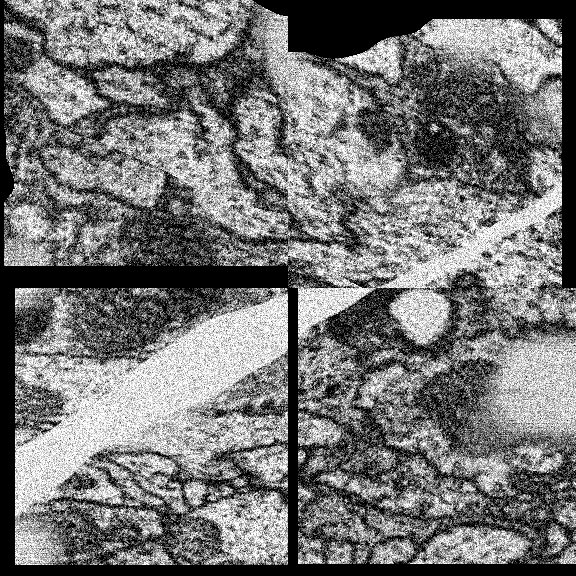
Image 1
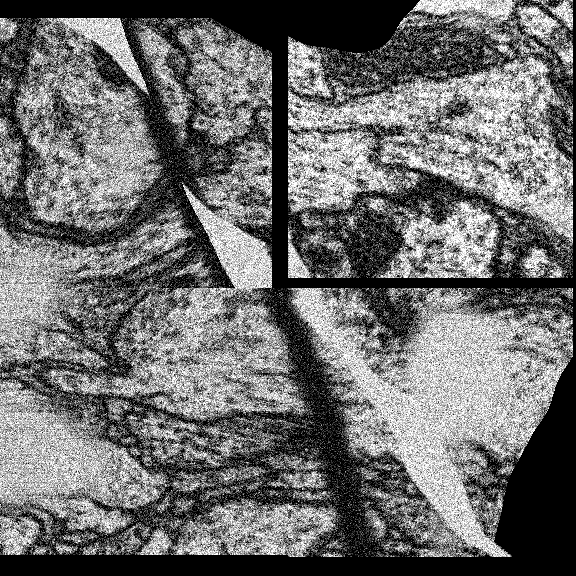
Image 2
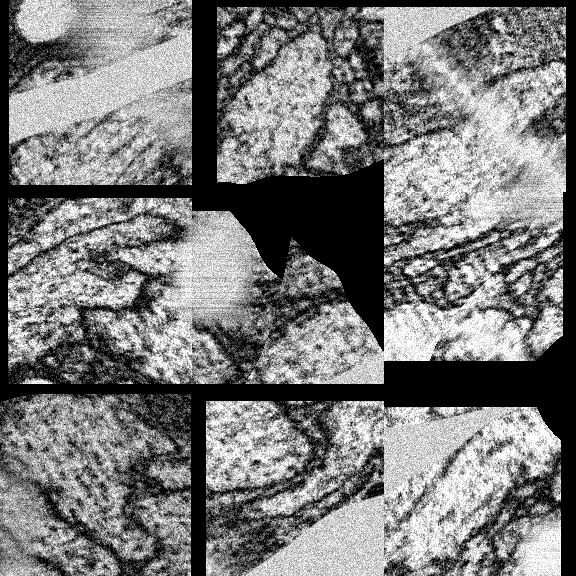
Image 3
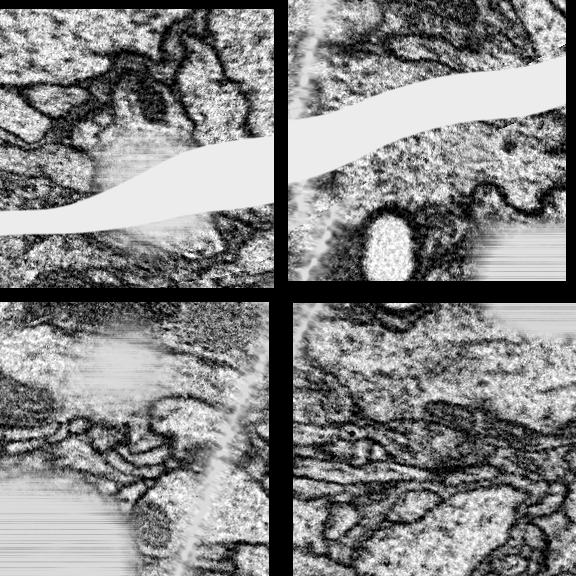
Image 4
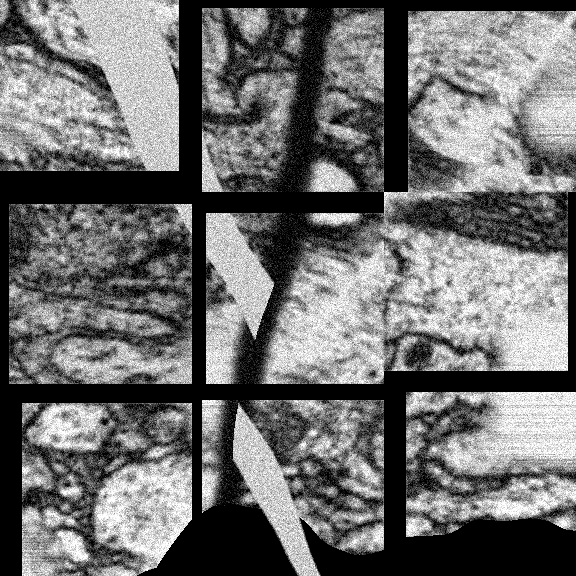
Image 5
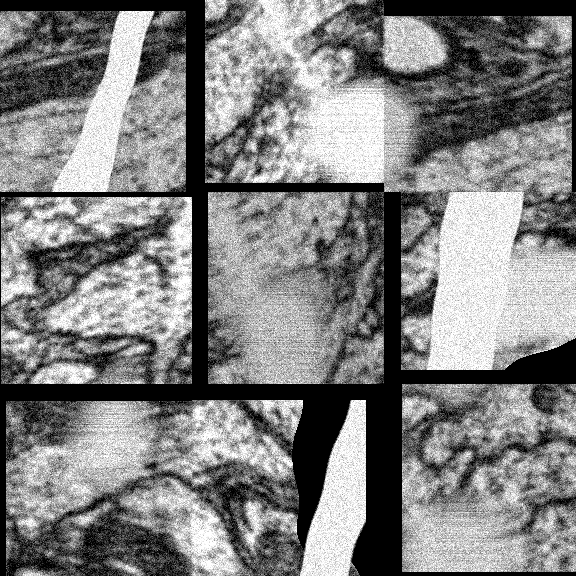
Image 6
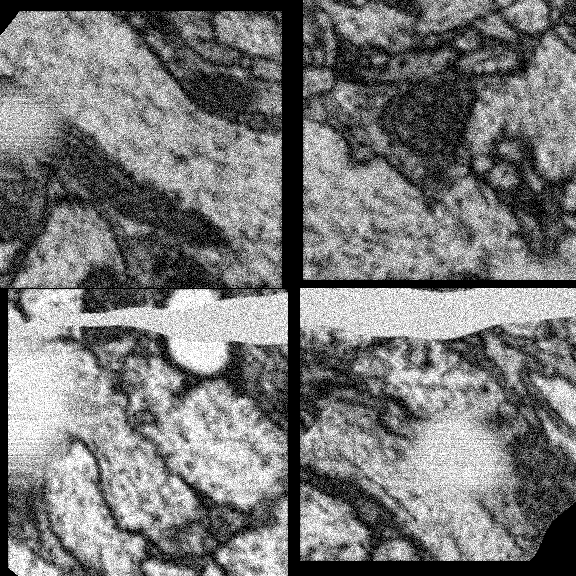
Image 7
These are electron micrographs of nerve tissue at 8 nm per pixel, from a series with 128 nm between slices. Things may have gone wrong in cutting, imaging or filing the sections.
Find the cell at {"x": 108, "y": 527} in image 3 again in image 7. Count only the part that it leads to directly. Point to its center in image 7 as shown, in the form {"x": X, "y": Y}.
{"x": 80, "y": 516}

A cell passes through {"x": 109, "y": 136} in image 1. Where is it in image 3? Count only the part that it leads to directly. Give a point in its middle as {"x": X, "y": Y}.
{"x": 223, "y": 440}

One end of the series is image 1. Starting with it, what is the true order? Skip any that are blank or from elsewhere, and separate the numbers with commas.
1, 4, 3, 2, 5, 7, 6

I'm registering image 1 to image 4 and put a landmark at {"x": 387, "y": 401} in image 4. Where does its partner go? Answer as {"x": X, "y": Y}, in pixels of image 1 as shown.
{"x": 395, "y": 432}

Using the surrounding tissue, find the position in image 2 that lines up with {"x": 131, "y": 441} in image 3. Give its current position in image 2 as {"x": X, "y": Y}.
{"x": 308, "y": 83}

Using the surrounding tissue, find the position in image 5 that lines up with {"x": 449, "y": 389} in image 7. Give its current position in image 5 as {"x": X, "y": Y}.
{"x": 101, "y": 258}

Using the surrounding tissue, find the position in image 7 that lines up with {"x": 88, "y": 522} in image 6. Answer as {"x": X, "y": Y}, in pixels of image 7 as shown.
{"x": 99, "y": 352}

